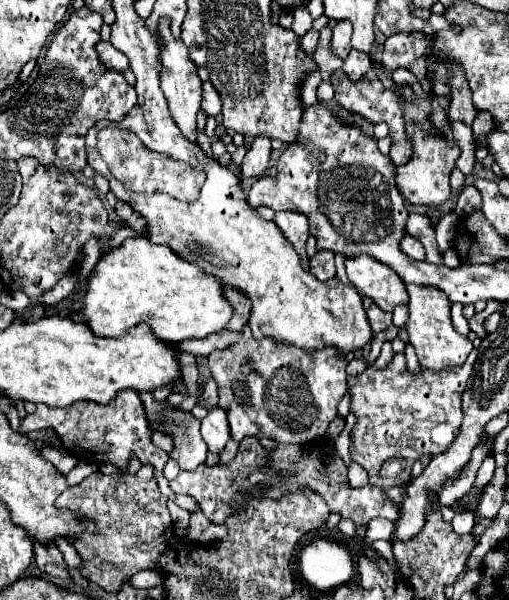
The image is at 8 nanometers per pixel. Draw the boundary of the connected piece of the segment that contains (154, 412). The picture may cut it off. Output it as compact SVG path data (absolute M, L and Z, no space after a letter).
M143 392L143 404L147 408L151 430L163 430L175 438L175 448L169 454L181 466L181 470L193 470L205 464L207 444L199 432L199 420L191 412L179 412L165 402L155 402L151 392Z

